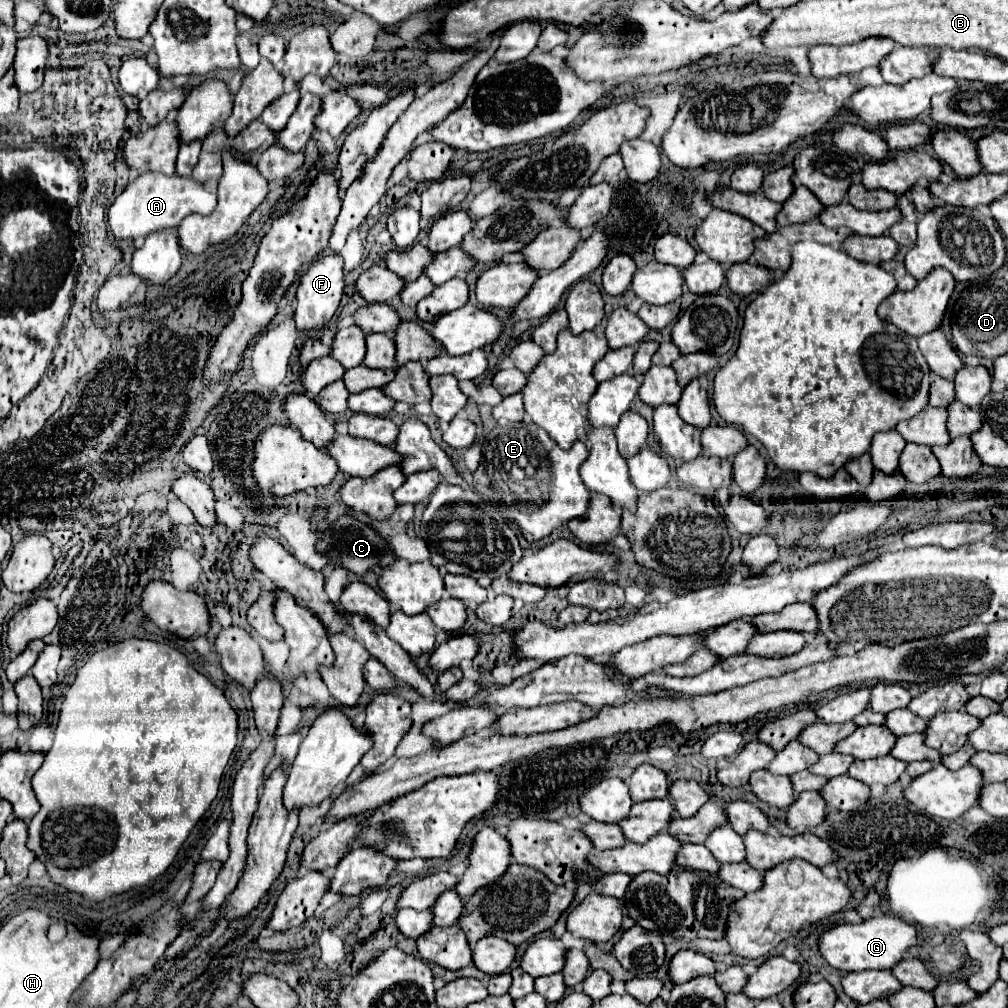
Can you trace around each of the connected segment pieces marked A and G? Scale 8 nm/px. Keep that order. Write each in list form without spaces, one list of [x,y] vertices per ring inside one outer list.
[[[144,172],[132,184],[128,184],[120,196],[114,198],[112,206],[108,208],[108,226],[112,236],[116,238],[138,240],[160,228],[176,228],[182,218],[192,212],[208,214],[214,206],[216,194],[204,182],[180,176],[166,176],[162,172]]]
[[[890,914],[874,916],[860,924],[838,924],[822,932],[818,938],[818,950],[822,958],[840,972],[854,972],[854,970],[860,972],[872,968],[890,970],[898,960],[902,960],[904,952],[914,944],[916,944],[916,928]]]

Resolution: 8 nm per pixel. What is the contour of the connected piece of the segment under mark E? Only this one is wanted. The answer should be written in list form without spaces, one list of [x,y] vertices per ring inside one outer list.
[[[516,422],[502,426],[492,440],[482,442],[482,460],[472,474],[474,488],[488,504],[522,504],[528,518],[518,518],[522,536],[528,542],[538,542],[556,530],[564,520],[586,514],[590,494],[580,480],[578,468],[588,458],[588,448],[576,440],[570,450],[562,450],[536,424]]]

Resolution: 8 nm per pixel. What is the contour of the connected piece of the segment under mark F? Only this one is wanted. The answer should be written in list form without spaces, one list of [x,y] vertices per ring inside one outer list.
[[[330,254],[314,260],[302,274],[298,286],[298,306],[296,306],[296,326],[298,330],[322,328],[336,312],[344,288],[344,260],[340,254]]]

